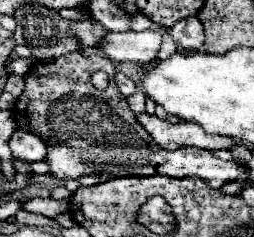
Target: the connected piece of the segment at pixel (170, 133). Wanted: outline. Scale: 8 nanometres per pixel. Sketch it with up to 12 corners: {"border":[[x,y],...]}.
{"border":[[150,113],[138,121],[166,151],[182,145],[234,147],[226,135],[210,135],[190,121],[170,123]]}

